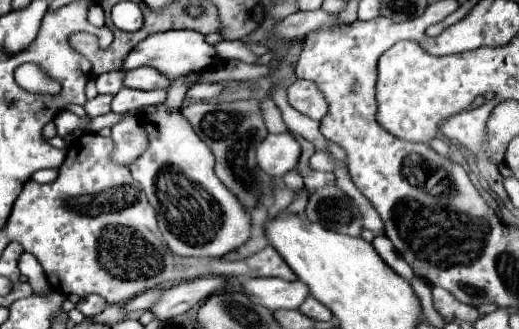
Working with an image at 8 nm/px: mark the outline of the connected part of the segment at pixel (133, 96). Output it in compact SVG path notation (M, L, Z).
M123 87L123 91L119 91L113 97L111 109L113 113L127 113L127 111L139 111L147 105L159 105L163 103L167 97L165 89L155 89L155 91L137 91L137 89L127 89Z

